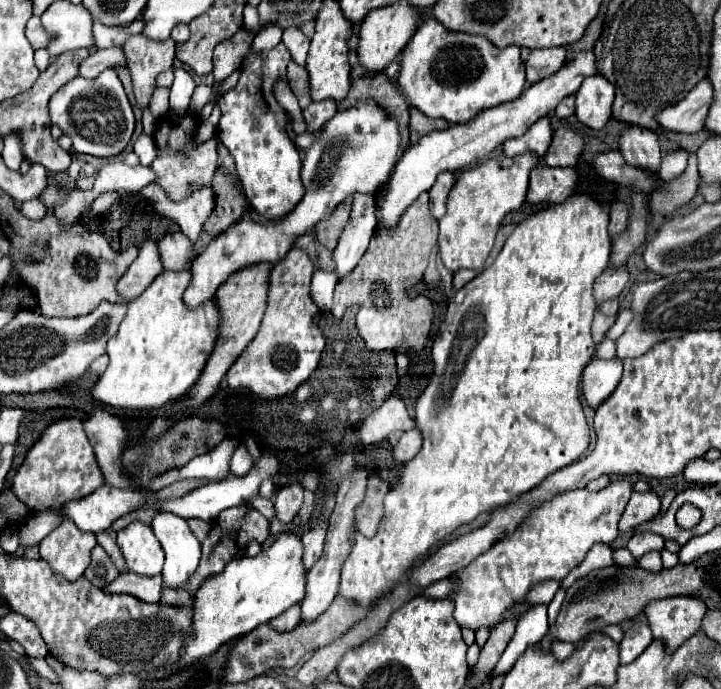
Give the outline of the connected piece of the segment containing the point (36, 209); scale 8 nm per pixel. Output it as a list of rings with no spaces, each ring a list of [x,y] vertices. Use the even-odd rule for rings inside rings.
[[[40,200],[24,202],[24,204],[20,206],[20,210],[22,210],[22,214],[26,214],[28,218],[42,218],[42,216],[46,216],[46,214],[48,214],[46,206],[42,206],[42,202],[40,202]]]

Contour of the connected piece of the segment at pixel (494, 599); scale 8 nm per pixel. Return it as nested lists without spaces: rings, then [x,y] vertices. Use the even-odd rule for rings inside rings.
[[[624,478],[610,482],[600,492],[590,492],[586,488],[572,490],[558,494],[554,500],[534,510],[512,536],[502,538],[502,542],[498,540],[470,566],[456,572],[460,590],[450,596],[456,622],[474,630],[484,624],[492,628],[508,608],[526,596],[530,586],[544,580],[566,578],[594,544],[612,544],[618,536],[618,520],[632,496],[632,486],[634,482]]]

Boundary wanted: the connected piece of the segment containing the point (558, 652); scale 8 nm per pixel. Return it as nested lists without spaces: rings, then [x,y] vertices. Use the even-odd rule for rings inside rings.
[[[555,640],[552,643],[552,651],[558,660],[563,661],[571,655],[575,645],[569,642]]]

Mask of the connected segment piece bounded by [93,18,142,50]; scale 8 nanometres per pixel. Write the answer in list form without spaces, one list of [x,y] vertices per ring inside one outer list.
[[[138,18],[136,22],[132,22],[128,28],[108,28],[108,26],[101,24],[99,20],[94,20],[94,49],[102,50],[114,46],[123,48],[124,40],[126,40],[130,34],[138,34],[138,32],[142,32],[142,18]]]

